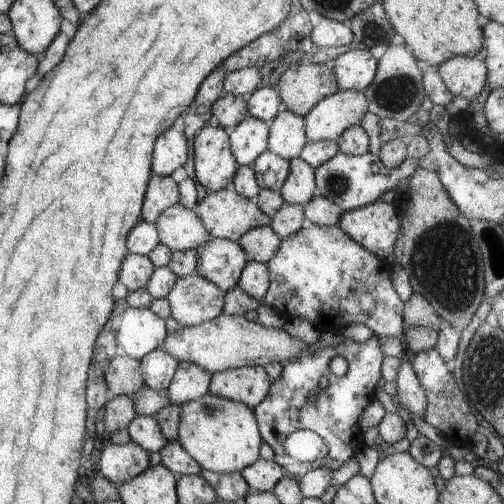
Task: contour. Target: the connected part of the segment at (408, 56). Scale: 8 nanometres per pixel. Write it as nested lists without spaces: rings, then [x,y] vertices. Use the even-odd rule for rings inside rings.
[[[406,44],[388,45],[386,52],[377,61],[377,71],[372,84],[363,90],[368,100],[368,111],[381,119],[387,118],[408,123],[408,119],[421,108],[426,99],[423,87],[423,72],[412,50]]]

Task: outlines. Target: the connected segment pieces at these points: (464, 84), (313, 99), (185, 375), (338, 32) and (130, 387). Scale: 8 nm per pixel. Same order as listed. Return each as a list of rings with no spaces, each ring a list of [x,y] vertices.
[[[455,56],[445,60],[439,67],[440,78],[455,96],[469,101],[486,91],[487,68],[484,61],[469,56]]]
[[[306,60],[298,62],[296,65],[291,65],[280,76],[275,90],[280,95],[283,108],[304,117],[318,102],[323,98],[332,96],[339,88],[332,68],[329,68],[326,63]]]
[[[179,362],[174,378],[167,388],[170,403],[182,406],[208,394],[211,374],[194,362]]]
[[[310,12],[310,22],[314,24],[312,29],[312,42],[320,48],[336,48],[346,46],[354,40],[352,29],[345,26],[342,21],[335,21]]]
[[[118,353],[108,363],[104,378],[111,395],[132,396],[144,385],[141,360]]]

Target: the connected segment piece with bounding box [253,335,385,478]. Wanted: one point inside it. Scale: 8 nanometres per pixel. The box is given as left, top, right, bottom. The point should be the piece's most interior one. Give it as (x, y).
(334, 415)

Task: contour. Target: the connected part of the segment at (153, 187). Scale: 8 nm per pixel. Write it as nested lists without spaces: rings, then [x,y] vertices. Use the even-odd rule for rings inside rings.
[[[153,176],[148,182],[140,220],[155,224],[165,208],[179,203],[179,188],[171,176]]]

